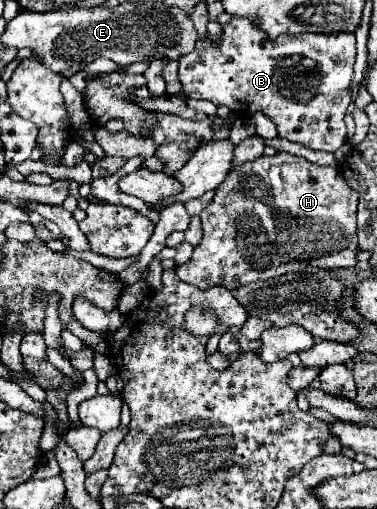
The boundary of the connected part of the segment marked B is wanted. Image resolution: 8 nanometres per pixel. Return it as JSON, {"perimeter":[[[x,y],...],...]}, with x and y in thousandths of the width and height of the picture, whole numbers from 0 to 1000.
{"perimeter":[[[618,35],[613,79],[607,47],[597,47],[581,83],[560,83],[560,75],[528,79],[517,98],[475,118],[475,157],[485,165],[485,181],[501,193],[544,193],[565,204],[597,204],[613,220],[629,224],[671,224],[698,216],[729,240],[740,271],[788,279],[825,295],[889,299],[920,275],[910,228],[931,204],[926,165],[936,153],[936,126],[942,67],[782,67],[740,71],[735,79],[687,79],[687,55],[660,47],[660,35]]]}

